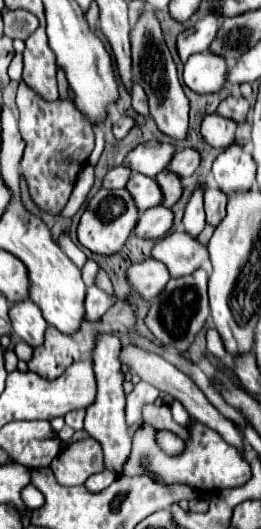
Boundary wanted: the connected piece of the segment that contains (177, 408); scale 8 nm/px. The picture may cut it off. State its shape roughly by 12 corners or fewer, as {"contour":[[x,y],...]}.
{"contour":[[173,399],[173,419],[179,425],[189,425],[193,419],[185,413],[177,399]]}

